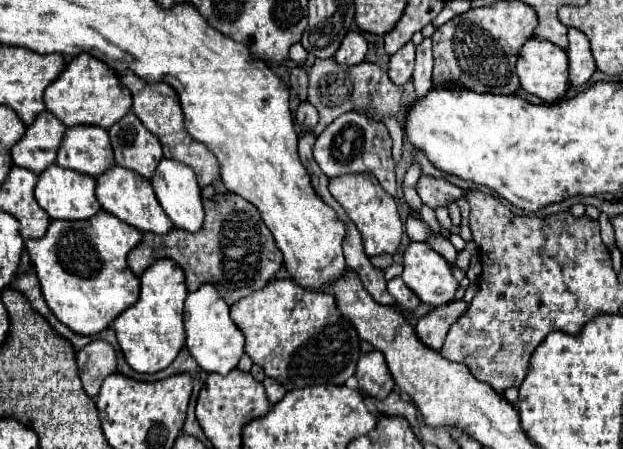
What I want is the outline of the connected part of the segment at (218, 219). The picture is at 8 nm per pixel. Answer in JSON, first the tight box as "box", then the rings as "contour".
{"box":[128,194,282,304],"contour":[[[216,194],[212,198],[202,198],[206,218],[204,226],[198,232],[186,232],[172,228],[168,234],[158,236],[152,232],[142,234],[140,246],[128,252],[128,268],[142,276],[142,272],[160,258],[172,258],[180,264],[186,274],[186,288],[190,292],[198,290],[200,284],[214,284],[216,288],[232,288],[218,290],[228,304],[238,302],[240,298],[264,288],[270,278],[276,276],[282,266],[282,252],[278,250],[270,230],[262,222],[258,208],[248,200],[236,194]]]}

